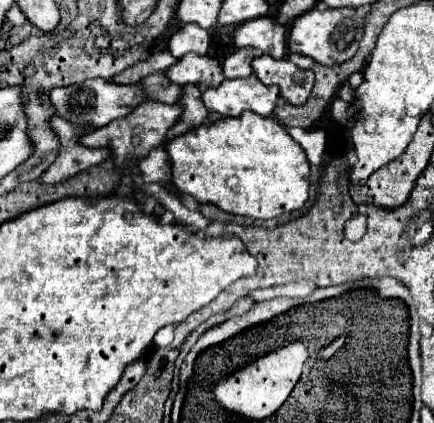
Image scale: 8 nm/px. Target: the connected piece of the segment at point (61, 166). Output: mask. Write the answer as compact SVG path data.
M53 115L51 127L53 133L61 139L61 147L57 151L57 159L49 165L45 175L39 177L39 183L43 185L61 183L67 177L73 177L93 165L99 165L109 157L107 149L89 149L77 143L77 139L85 133L85 127L73 125L65 119L59 119L57 115Z

